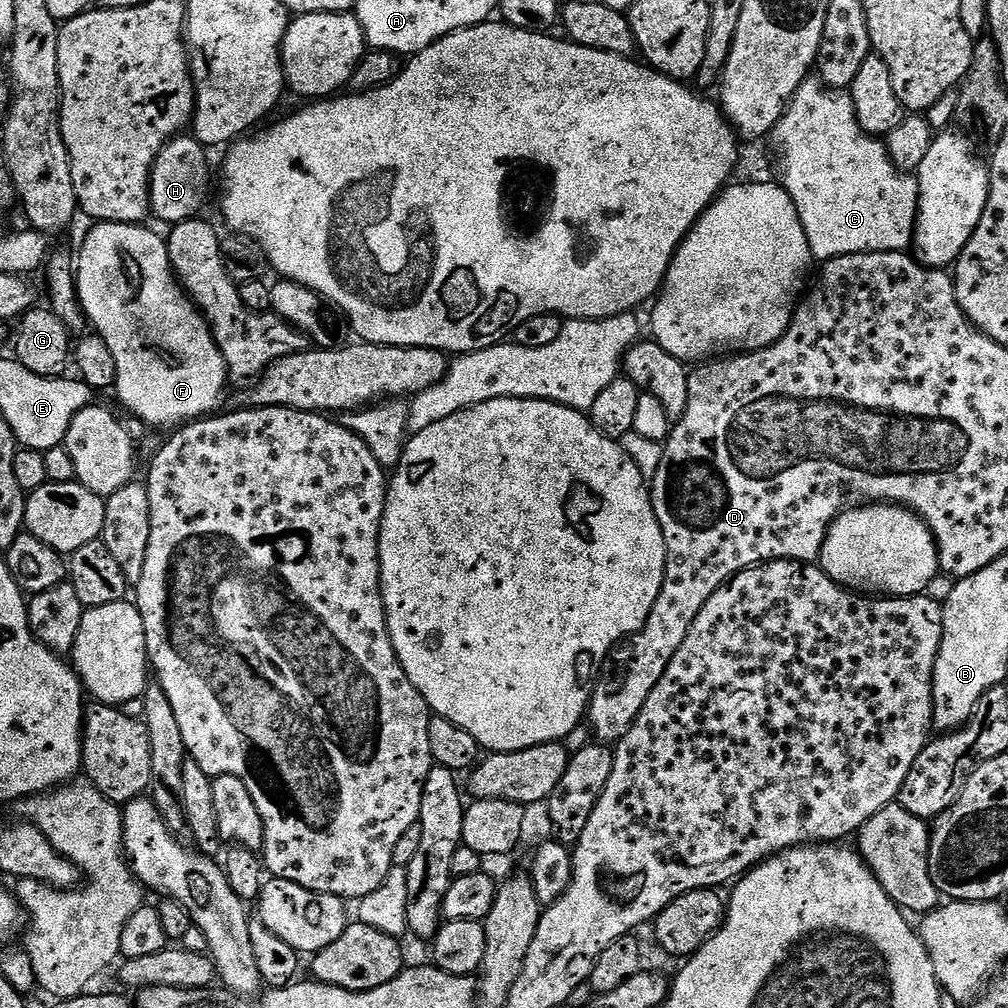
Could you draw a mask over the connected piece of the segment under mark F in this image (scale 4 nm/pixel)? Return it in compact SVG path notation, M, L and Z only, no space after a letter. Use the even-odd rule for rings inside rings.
M100 222L92 227L96 228L89 230L80 248L80 264L78 260L74 268L76 289L87 323L96 327L93 328L95 335L101 336L110 354L114 354L114 395L142 423L153 424L156 428L175 429L215 413L224 387L230 384L228 367L200 309L176 279L165 237L151 232L148 226L134 224Z

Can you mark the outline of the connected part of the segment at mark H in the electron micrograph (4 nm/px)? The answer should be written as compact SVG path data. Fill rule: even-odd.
M181 134L164 145L163 150L152 167L152 176L148 180L148 206L153 217L157 216L167 226L175 226L187 220L197 219L208 200L208 191L212 188L212 168L208 165L209 153L203 144L192 134Z

